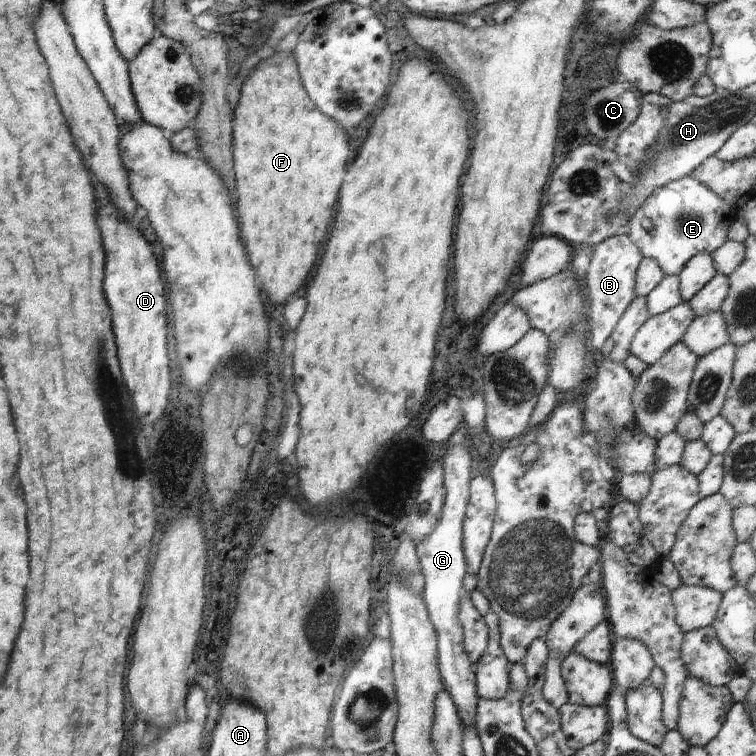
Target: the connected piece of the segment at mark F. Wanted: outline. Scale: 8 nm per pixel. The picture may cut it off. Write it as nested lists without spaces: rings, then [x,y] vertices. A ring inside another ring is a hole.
[[[274,51],[269,53],[262,61],[258,61],[254,70],[250,72],[250,76],[246,76],[246,80],[242,82],[240,88],[240,98],[235,109],[233,109],[233,146],[234,146],[234,180],[236,180],[236,206],[238,206],[238,222],[240,222],[240,230],[242,230],[242,238],[246,244],[246,252],[248,258],[252,262],[252,266],[258,272],[258,278],[262,282],[262,290],[266,292],[266,296],[270,298],[272,304],[282,306],[286,304],[286,300],[290,296],[294,296],[298,292],[298,288],[306,282],[310,270],[316,264],[316,258],[320,254],[320,244],[324,242],[324,236],[328,232],[330,220],[334,220],[334,212],[336,212],[336,202],[338,202],[338,192],[346,174],[346,166],[348,166],[348,158],[350,158],[350,148],[348,147],[348,136],[342,126],[338,126],[330,116],[326,116],[324,112],[320,112],[304,86],[299,75],[296,62],[296,56],[291,51],[290,54],[284,54],[284,51]]]

